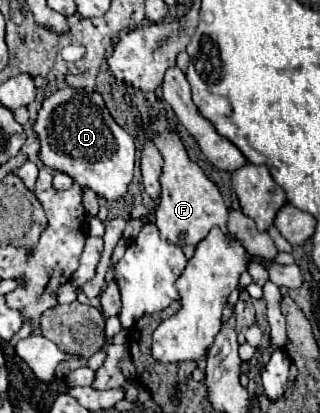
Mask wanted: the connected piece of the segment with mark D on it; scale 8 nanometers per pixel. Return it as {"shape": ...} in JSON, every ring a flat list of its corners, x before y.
{"shape":[[74,87,56,91,42,103,34,129,42,143,40,161,46,167,70,175,82,189,92,189,96,195,104,197,106,201,118,201,128,193,128,185,132,183,134,163,136,163,134,139,112,119,98,93,86,93,84,89,74,89]]}

